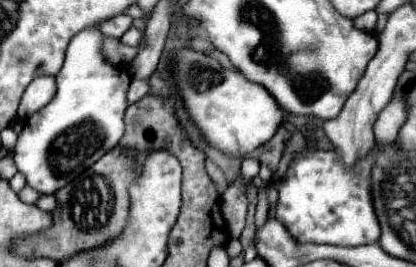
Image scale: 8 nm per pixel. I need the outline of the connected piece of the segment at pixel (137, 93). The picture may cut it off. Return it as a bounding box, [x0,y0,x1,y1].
[128,79,150,103]

